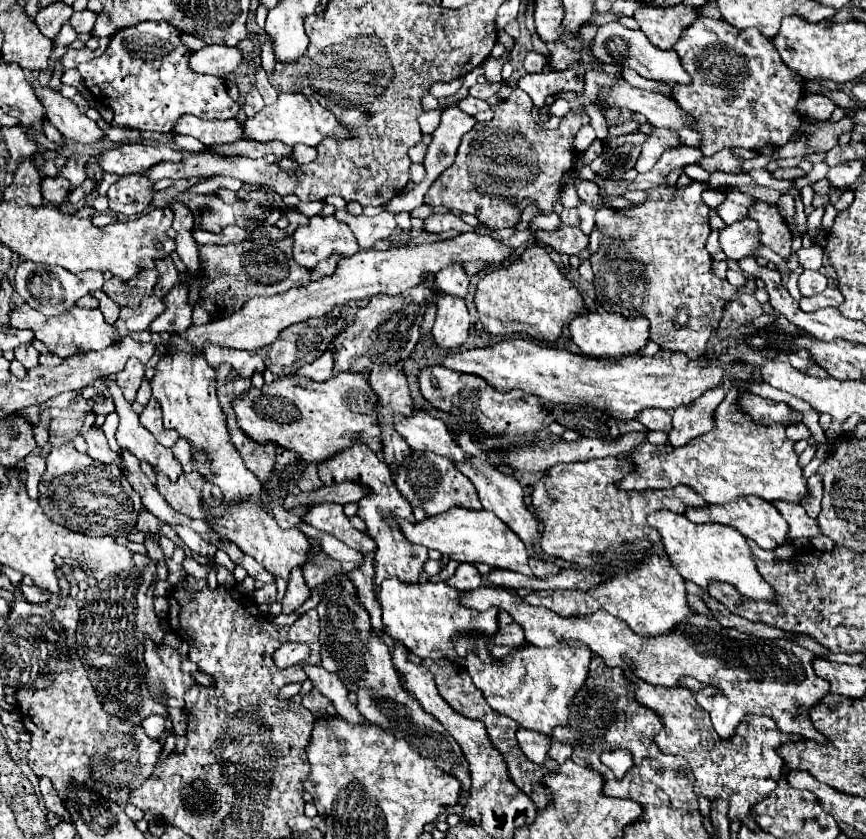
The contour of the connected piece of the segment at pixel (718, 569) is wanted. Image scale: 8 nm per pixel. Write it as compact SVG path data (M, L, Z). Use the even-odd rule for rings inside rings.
M660 510L650 514L648 526L660 532L668 558L678 566L678 570L682 570L682 576L686 580L692 580L704 590L710 586L710 582L728 582L746 598L768 600L768 602L776 600L776 590L760 576L754 562L754 554L746 538L732 526L722 526L722 524L698 526L692 524L686 516L674 514L670 510Z

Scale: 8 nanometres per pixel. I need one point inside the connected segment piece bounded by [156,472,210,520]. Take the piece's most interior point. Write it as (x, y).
(186, 495)

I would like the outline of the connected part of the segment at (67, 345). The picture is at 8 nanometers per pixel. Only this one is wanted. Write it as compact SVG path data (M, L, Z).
M22 304L10 312L10 326L32 328L36 338L44 342L46 348L60 358L82 354L88 350L104 350L106 346L114 344L114 336L116 336L116 328L104 320L100 310L84 310L84 308L74 308L72 312L62 316L44 316L38 314L38 310L30 308L28 304Z

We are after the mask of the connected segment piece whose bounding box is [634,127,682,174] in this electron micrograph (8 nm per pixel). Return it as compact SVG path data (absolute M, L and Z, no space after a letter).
M653 127L648 133L647 141L642 145L642 152L634 169L640 174L650 171L665 151L678 146L682 146L678 132Z

